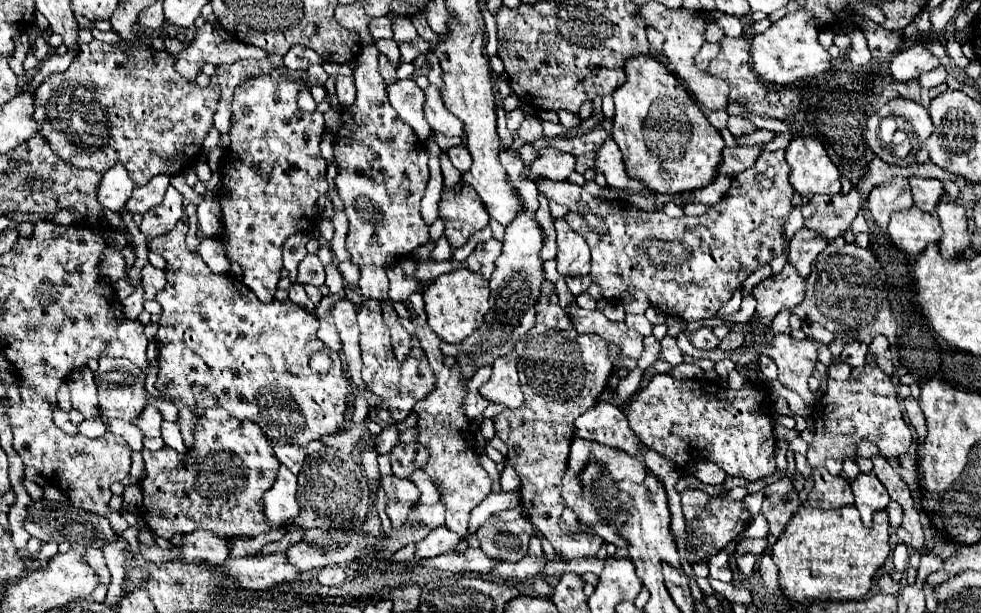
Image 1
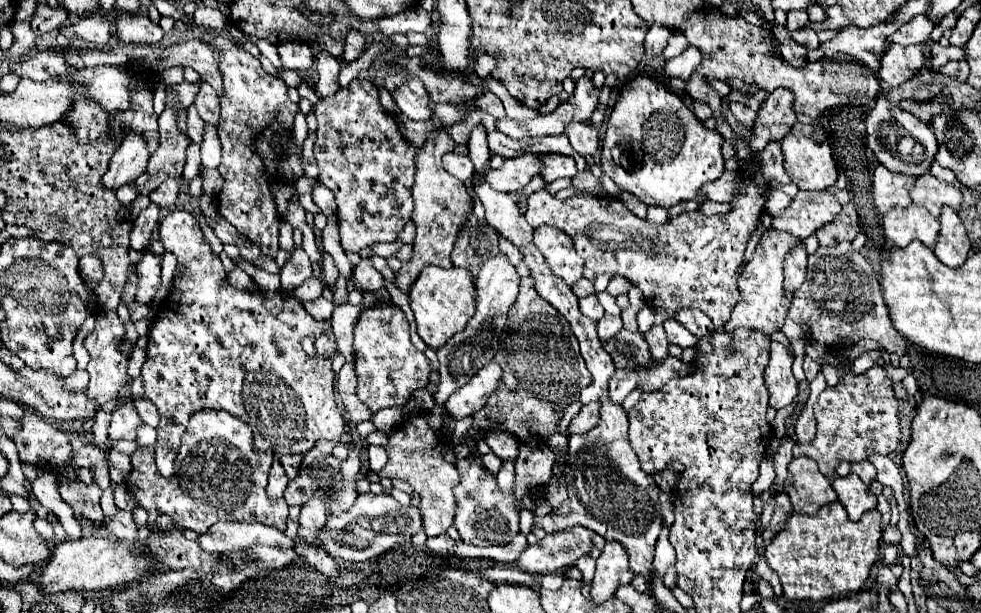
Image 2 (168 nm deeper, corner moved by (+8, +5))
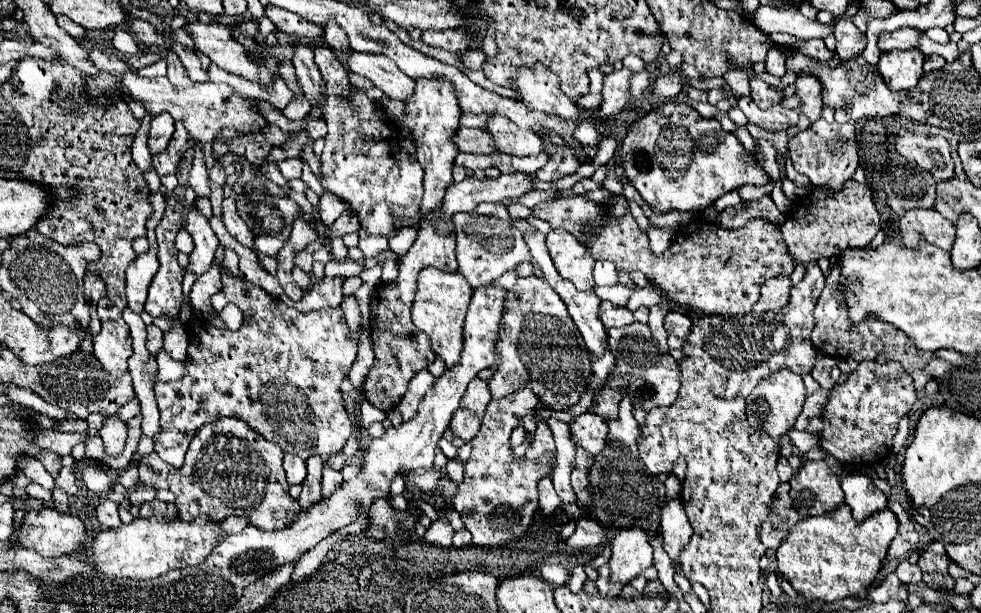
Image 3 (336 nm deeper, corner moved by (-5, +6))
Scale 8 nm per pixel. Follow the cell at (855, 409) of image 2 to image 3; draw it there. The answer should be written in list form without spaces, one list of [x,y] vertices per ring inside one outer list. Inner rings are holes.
[[[864,360],[844,384],[838,384],[830,392],[822,412],[824,428],[820,432],[820,446],[844,464],[874,464],[888,456],[898,422],[912,410],[916,400],[918,394],[912,376],[900,364]]]

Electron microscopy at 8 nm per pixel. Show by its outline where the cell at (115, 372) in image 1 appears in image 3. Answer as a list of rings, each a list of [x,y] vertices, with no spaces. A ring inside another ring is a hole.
[[[122,318],[104,320],[100,332],[92,340],[92,348],[106,374],[124,374],[128,370],[128,358],[132,354],[132,340],[126,322]]]

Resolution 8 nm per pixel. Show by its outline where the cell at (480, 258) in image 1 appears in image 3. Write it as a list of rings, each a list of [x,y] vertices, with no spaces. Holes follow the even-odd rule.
[[[478,204],[472,212],[460,212],[452,218],[456,232],[456,258],[458,272],[466,276],[472,288],[490,284],[504,272],[516,268],[522,262],[530,262],[530,252],[526,248],[522,232],[514,228],[508,210],[502,204]]]

